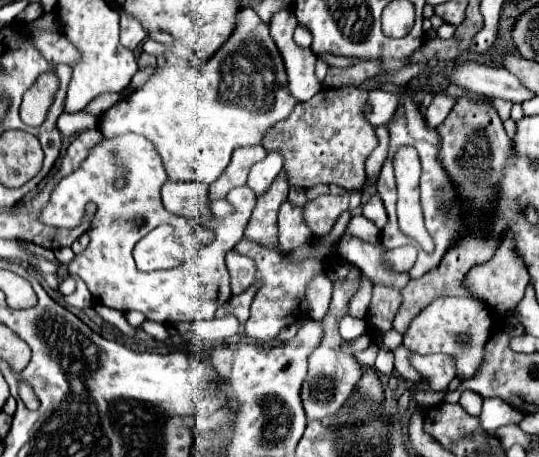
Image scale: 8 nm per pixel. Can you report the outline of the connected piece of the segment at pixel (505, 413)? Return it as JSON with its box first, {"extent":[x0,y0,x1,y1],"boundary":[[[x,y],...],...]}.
{"extent":[479,399,523,431],"boundary":[[[485,399],[483,401],[483,411],[479,415],[479,421],[481,421],[481,427],[485,431],[493,431],[501,425],[509,425],[509,423],[519,423],[523,419],[523,415],[507,405],[503,399]]]}

